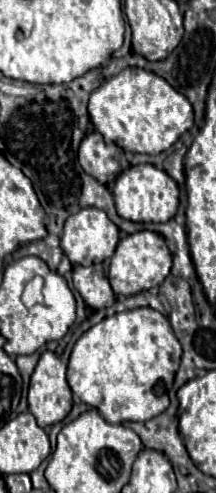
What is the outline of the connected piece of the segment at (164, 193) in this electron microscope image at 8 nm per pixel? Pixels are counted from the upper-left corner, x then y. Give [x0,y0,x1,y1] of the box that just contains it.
[112,165,178,223]

